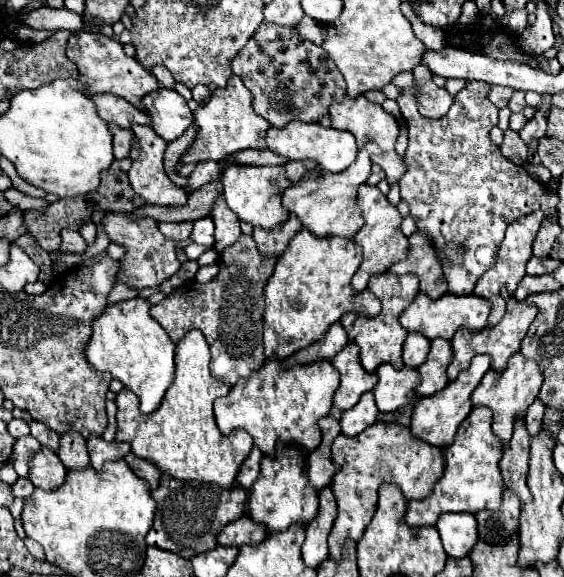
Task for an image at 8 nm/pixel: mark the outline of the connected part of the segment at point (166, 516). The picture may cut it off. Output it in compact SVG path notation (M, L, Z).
M169 473L161 475L159 487L151 493L157 501L155 521L149 529L145 541L147 545L173 551L185 559L191 559L197 553L209 551L217 545L219 531L239 519L245 513L245 491L241 487L223 489L215 483L203 483L203 481L179 481L169 477Z

